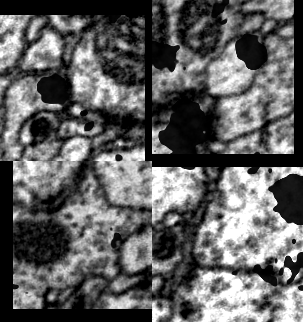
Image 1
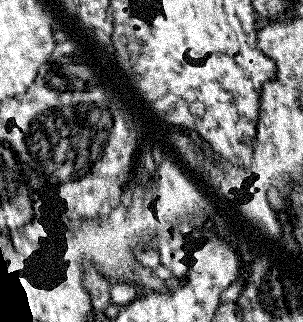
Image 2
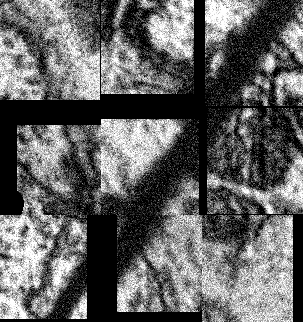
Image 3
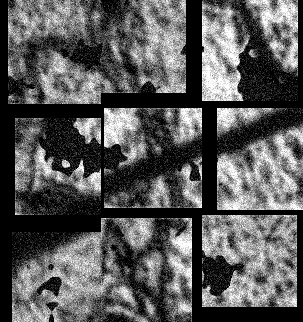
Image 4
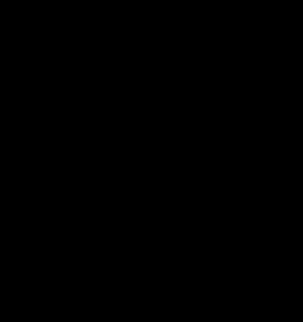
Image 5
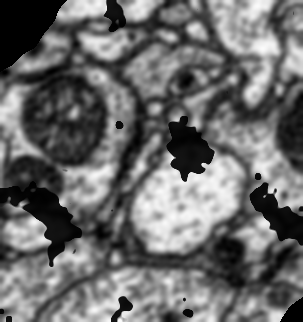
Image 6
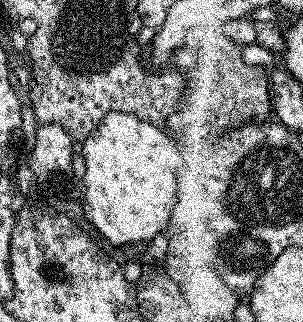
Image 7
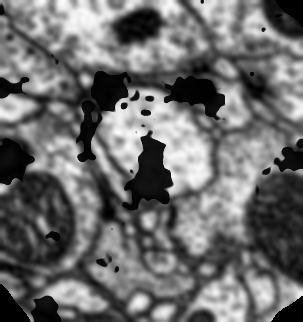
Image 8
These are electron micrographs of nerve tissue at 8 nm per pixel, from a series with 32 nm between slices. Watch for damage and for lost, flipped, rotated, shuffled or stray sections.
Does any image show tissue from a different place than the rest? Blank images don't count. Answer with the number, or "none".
4

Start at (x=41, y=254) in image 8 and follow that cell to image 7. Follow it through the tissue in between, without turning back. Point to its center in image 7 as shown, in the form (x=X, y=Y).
(x=226, y=199)

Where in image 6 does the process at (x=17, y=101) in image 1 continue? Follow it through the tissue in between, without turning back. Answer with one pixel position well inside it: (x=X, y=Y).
(x=147, y=73)

